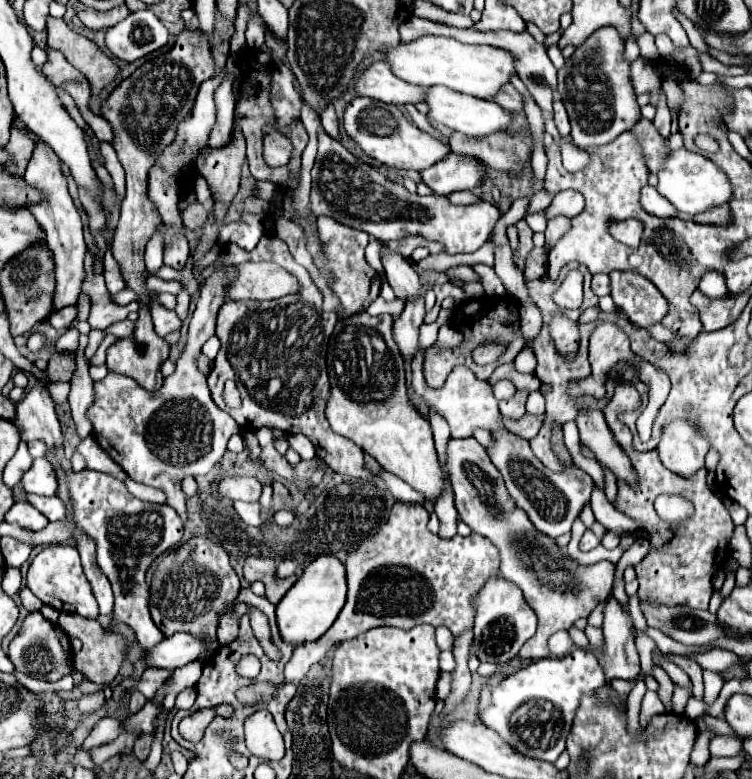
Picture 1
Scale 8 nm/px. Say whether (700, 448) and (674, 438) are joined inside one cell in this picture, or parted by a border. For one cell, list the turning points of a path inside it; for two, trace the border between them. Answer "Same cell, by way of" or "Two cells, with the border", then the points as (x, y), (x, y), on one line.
Same cell, by way of (685, 435)

